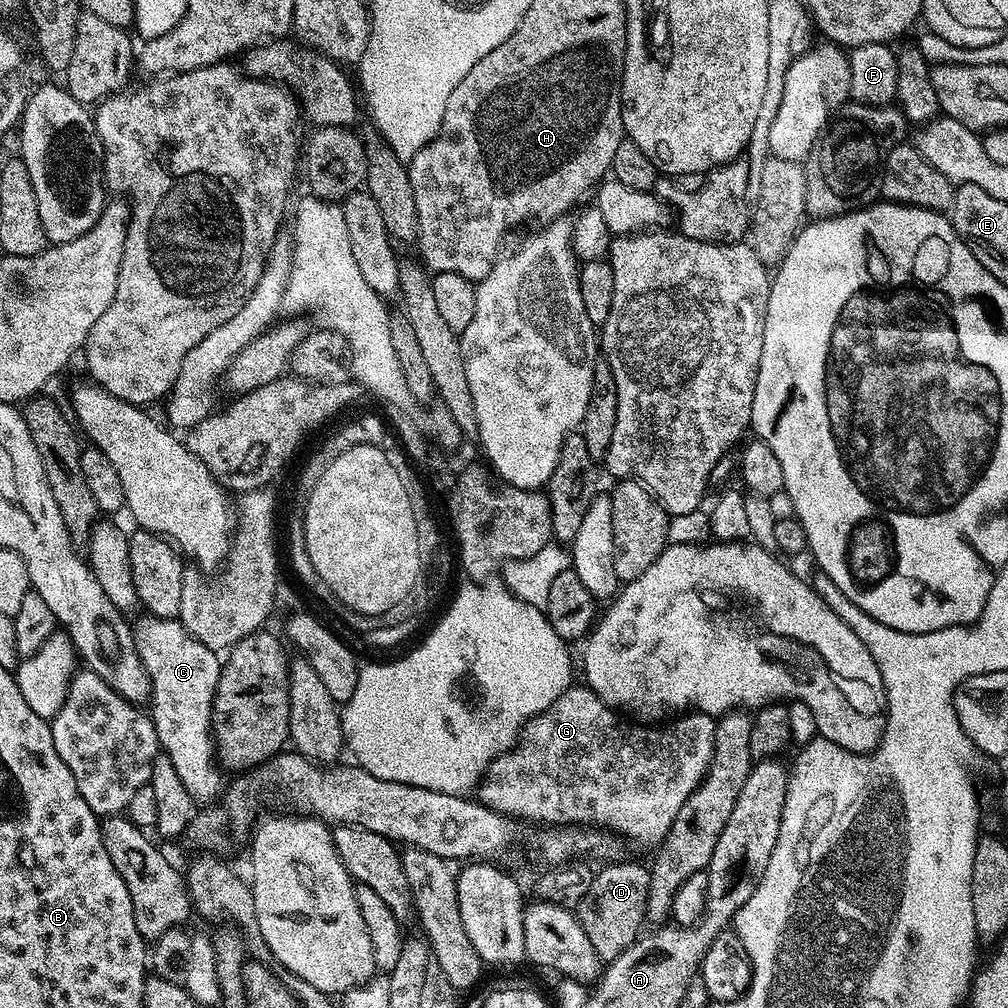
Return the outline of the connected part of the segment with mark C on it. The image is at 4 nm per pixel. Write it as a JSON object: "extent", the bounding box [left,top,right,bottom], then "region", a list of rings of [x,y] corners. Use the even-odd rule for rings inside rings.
{"extent":[134,614,226,805],"region":[[[147,614],[141,615],[141,617],[140,621],[135,621],[134,635],[136,638],[136,649],[142,658],[142,666],[146,666],[146,674],[150,678],[150,686],[152,687],[152,695],[150,697],[150,715],[154,722],[156,737],[160,743],[163,755],[168,756],[170,758],[170,762],[174,762],[174,770],[178,770],[178,778],[182,778],[182,786],[186,786],[186,790],[191,794],[193,801],[195,801],[197,805],[208,804],[216,795],[219,797],[226,788],[226,780],[224,782],[223,778],[220,777],[220,774],[222,774],[222,768],[217,761],[216,742],[213,739],[212,732],[212,707],[214,706],[215,691],[218,688],[219,674],[222,665],[221,657],[218,655],[216,650],[208,649],[206,645],[189,634],[186,629],[184,629],[179,619],[167,620],[166,618],[158,618],[157,616],[150,616]]]}

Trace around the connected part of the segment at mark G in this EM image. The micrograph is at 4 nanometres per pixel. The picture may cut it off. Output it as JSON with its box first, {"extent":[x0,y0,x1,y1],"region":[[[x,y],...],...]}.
{"extent":[478,686,716,845],"region":[[[587,686],[567,688],[545,712],[529,720],[516,745],[489,766],[478,785],[478,799],[495,812],[520,822],[533,820],[540,824],[536,826],[595,826],[607,828],[628,842],[659,845],[672,829],[686,798],[704,781],[714,754],[716,720],[699,710],[681,716],[681,720],[665,728],[645,726],[625,718]]]}

